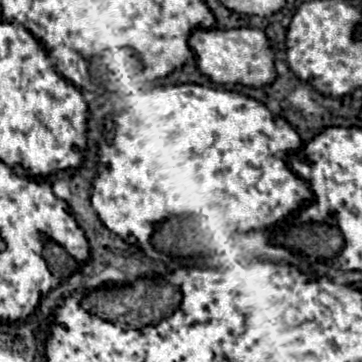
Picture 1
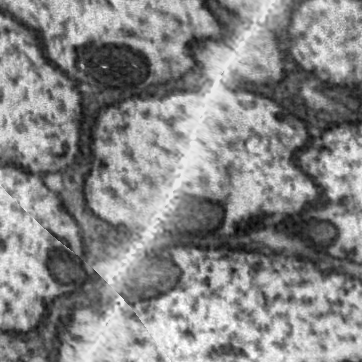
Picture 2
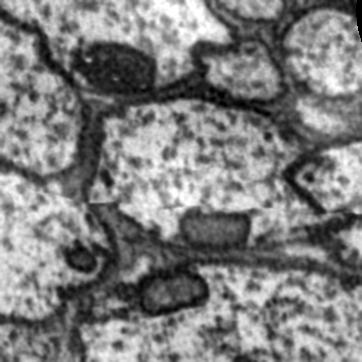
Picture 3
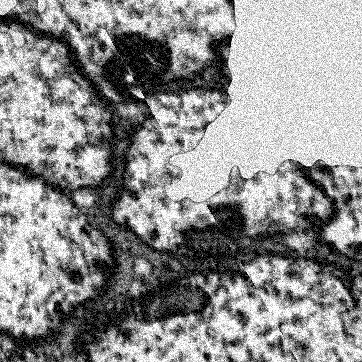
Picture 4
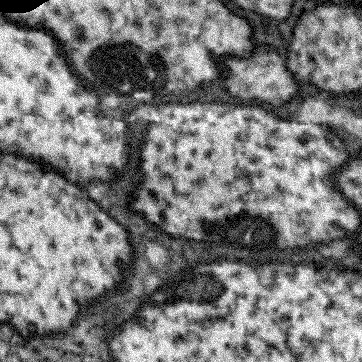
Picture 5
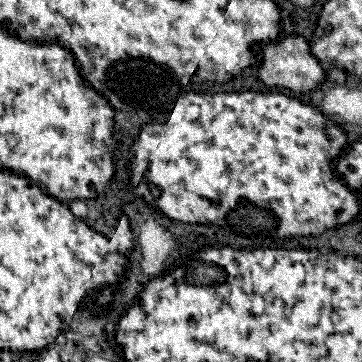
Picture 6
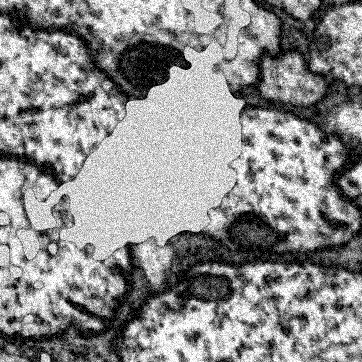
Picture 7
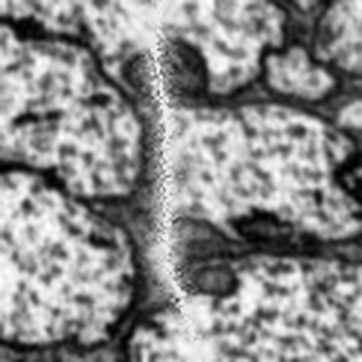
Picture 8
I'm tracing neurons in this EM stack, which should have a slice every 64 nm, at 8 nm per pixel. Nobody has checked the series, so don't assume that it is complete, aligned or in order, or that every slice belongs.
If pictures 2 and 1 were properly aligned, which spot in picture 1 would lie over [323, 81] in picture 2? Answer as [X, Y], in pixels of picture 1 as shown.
[323, 87]

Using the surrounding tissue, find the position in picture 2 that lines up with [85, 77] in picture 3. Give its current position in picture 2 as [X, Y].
[89, 73]

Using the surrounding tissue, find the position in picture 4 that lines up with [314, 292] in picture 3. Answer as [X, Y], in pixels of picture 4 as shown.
[293, 283]

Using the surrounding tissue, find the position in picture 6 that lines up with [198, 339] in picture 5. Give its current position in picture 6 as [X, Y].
[190, 325]

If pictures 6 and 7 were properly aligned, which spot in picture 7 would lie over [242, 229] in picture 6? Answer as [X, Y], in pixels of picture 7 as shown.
[235, 243]

